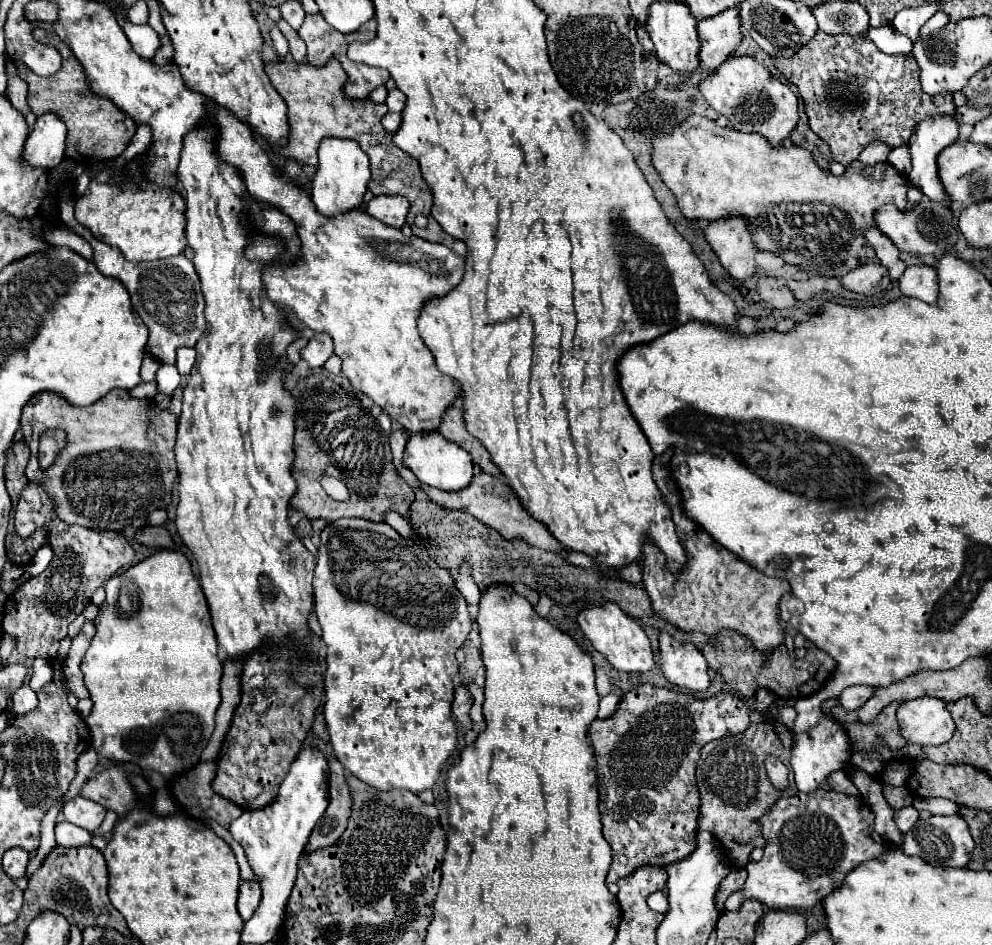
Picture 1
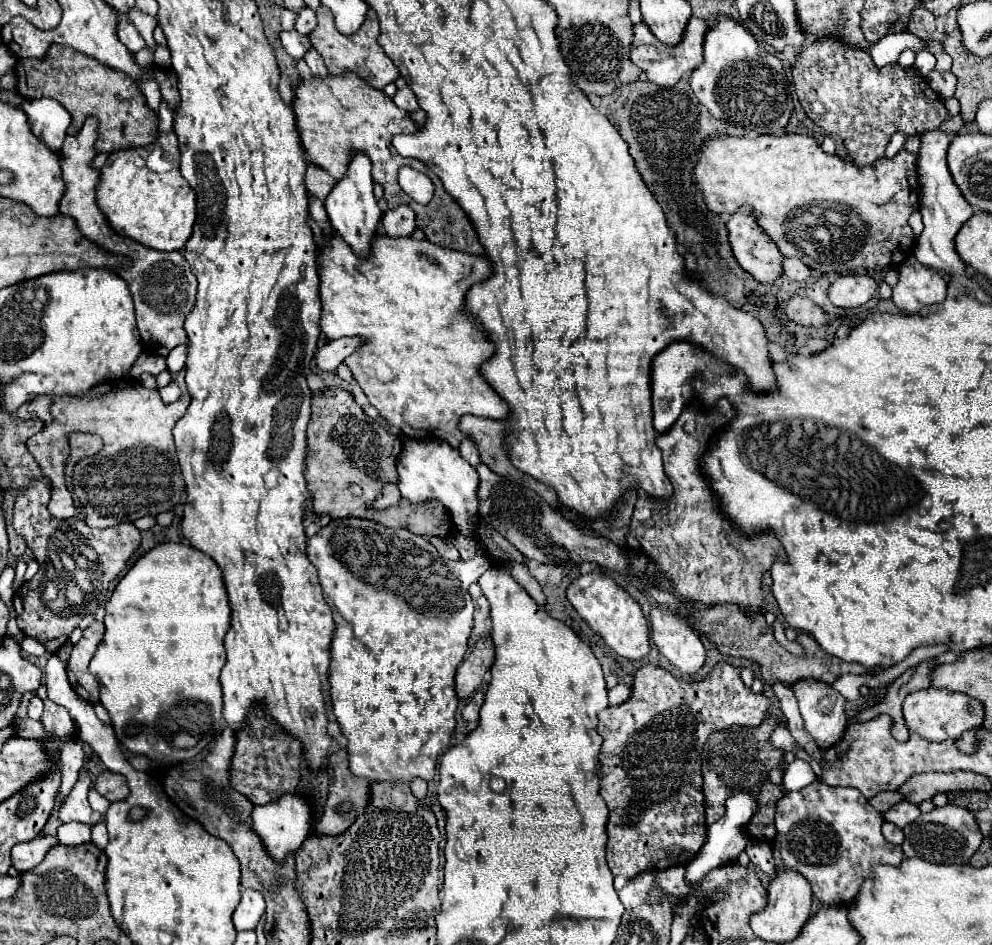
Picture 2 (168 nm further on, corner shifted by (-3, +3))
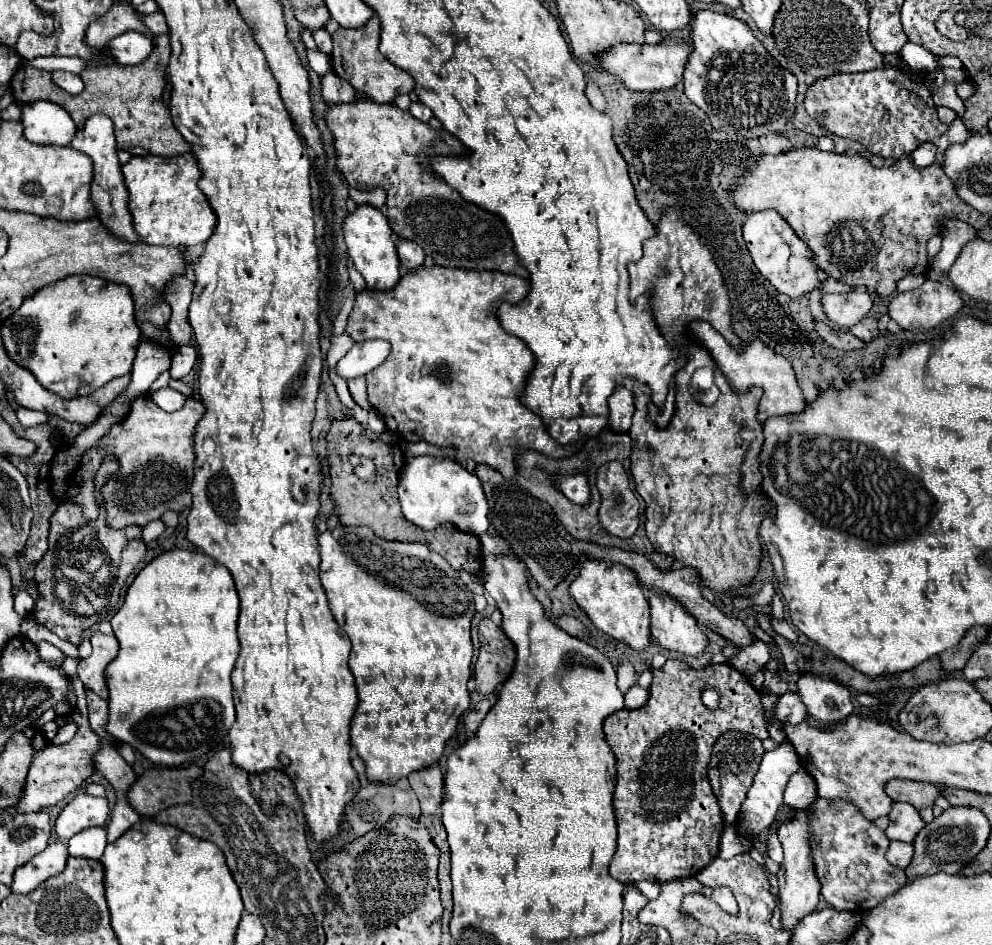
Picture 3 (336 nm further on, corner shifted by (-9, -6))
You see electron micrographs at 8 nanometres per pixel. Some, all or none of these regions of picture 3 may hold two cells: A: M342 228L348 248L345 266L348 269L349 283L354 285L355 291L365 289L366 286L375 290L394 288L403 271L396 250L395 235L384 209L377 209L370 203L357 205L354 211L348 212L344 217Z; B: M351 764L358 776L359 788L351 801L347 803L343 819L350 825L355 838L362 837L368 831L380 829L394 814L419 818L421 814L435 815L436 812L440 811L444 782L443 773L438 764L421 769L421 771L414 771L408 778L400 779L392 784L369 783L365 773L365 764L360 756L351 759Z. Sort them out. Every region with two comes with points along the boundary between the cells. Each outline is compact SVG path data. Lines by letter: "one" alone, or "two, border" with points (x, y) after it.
A: two, border (348, 257), (357, 271), (366, 285)
B: two, border (407, 778), (418, 800), (421, 813)

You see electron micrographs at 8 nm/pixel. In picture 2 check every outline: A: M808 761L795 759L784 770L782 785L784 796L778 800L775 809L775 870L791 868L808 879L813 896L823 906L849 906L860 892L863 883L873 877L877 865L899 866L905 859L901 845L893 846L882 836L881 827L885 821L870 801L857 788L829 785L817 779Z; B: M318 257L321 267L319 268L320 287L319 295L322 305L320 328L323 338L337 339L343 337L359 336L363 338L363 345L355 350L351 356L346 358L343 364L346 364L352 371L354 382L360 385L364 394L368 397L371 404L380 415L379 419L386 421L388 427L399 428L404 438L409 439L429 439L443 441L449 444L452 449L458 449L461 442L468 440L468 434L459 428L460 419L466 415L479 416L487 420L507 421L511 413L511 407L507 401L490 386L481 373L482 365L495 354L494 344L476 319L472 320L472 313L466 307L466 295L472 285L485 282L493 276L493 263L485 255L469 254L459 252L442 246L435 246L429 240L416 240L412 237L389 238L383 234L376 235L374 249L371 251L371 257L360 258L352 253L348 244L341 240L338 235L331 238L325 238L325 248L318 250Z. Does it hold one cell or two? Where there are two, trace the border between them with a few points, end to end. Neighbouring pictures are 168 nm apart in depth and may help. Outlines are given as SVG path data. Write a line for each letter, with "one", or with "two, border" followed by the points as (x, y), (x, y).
A: two, border (816, 779), (799, 790), (785, 791)
B: one

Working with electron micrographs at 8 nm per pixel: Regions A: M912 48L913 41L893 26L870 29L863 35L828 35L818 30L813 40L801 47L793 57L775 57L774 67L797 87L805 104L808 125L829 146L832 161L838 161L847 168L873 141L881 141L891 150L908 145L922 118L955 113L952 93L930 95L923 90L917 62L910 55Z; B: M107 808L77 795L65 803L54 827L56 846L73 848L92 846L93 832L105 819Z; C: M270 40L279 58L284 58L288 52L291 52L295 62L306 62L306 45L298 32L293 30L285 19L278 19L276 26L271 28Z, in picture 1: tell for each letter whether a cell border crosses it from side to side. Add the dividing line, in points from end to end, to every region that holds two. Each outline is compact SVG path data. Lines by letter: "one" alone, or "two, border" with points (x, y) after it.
A: two, border (868, 33), (868, 37), (884, 52), (888, 54), (909, 54)
B: two, border (61, 818), (85, 828), (91, 834)
C: two, border (276, 25), (287, 42), (289, 51)

